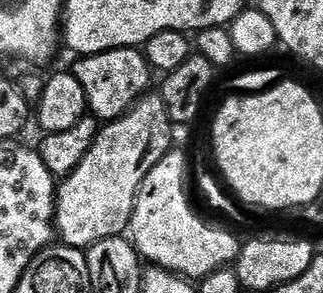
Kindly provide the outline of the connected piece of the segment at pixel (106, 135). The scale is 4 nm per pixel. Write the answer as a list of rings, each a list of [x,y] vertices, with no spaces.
[[[160,94],[142,96],[127,114],[123,114],[118,120],[108,121],[100,129],[86,156],[57,185],[55,232],[64,247],[88,250],[91,245],[122,235],[128,229],[141,183],[147,178],[149,171],[174,147],[173,131],[175,125],[167,114],[167,106],[163,106]]]

